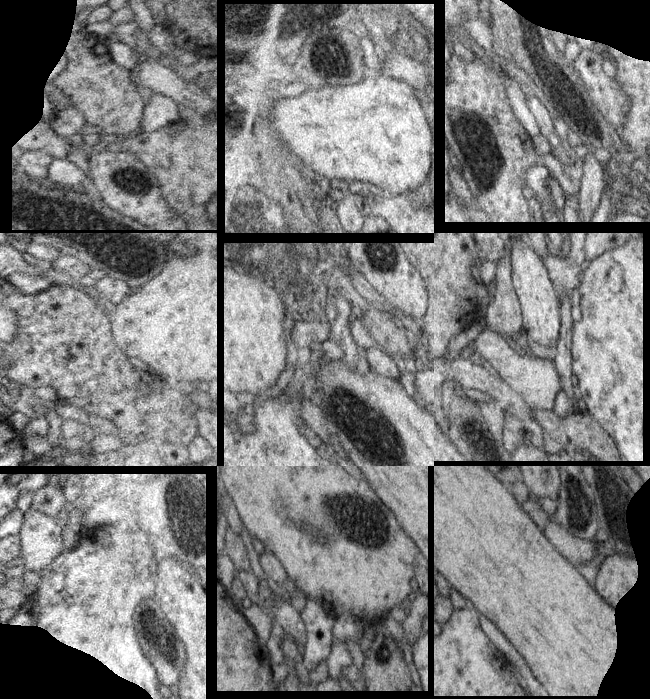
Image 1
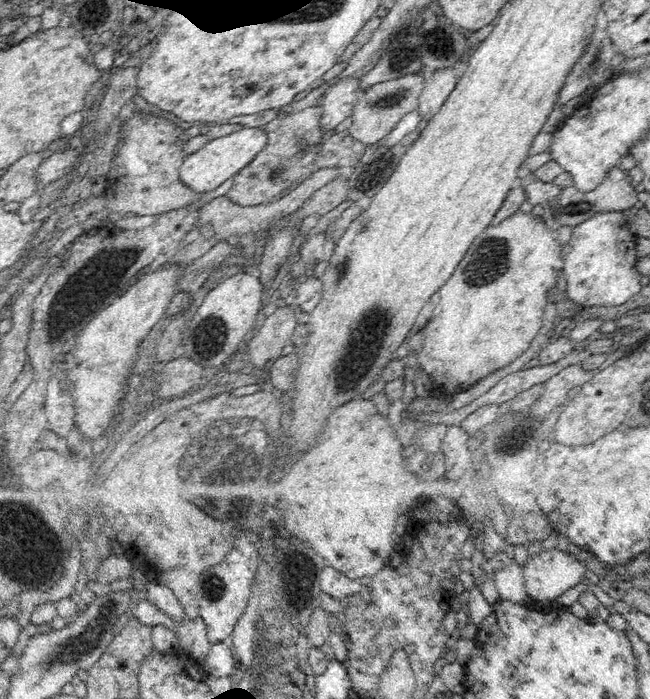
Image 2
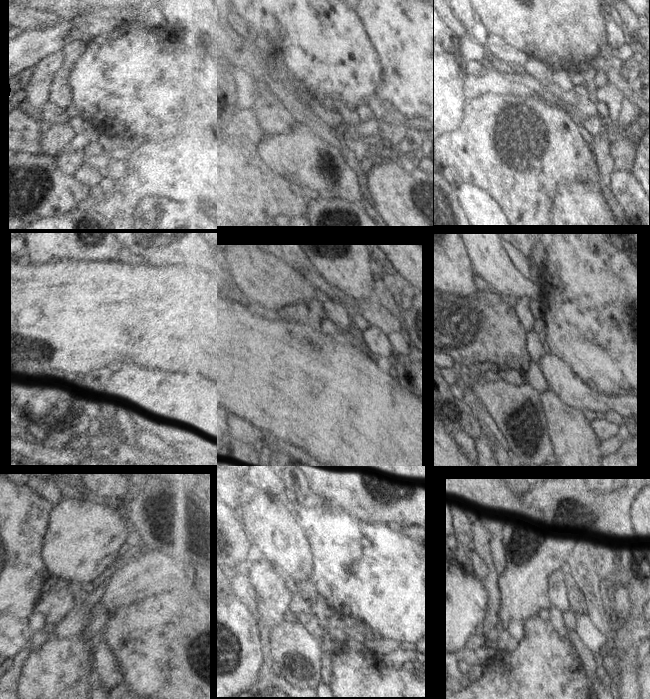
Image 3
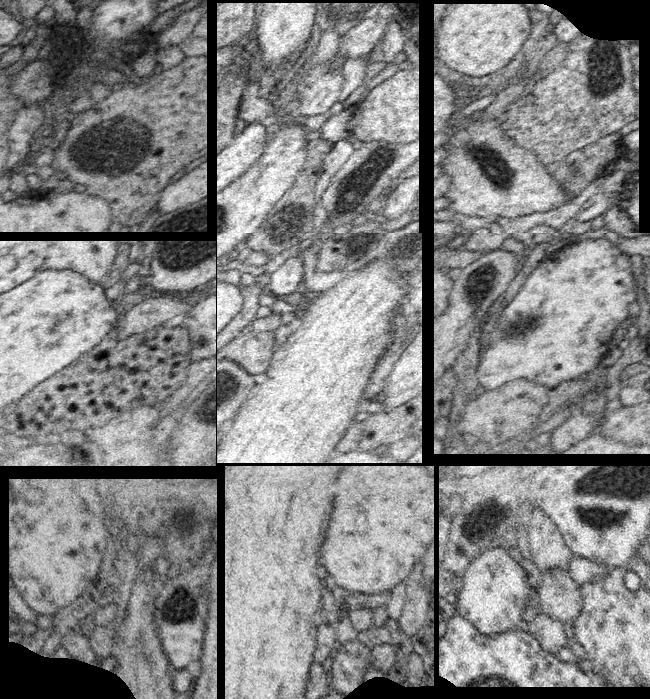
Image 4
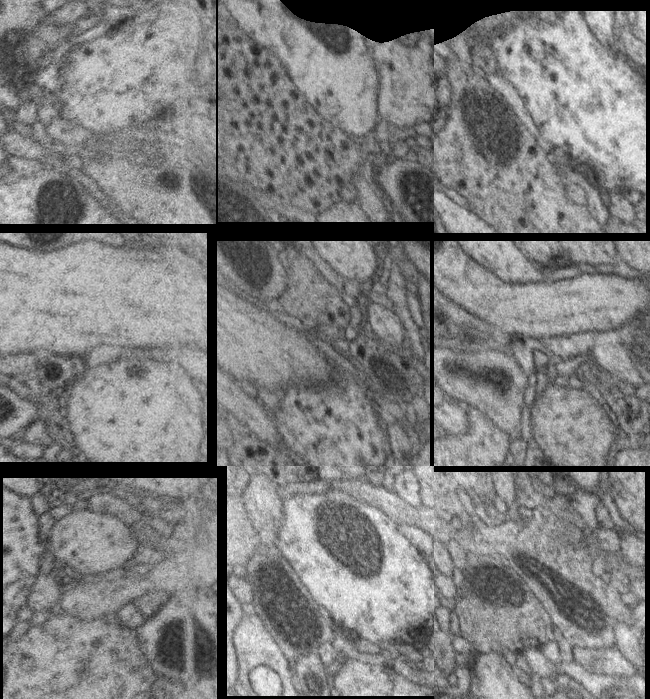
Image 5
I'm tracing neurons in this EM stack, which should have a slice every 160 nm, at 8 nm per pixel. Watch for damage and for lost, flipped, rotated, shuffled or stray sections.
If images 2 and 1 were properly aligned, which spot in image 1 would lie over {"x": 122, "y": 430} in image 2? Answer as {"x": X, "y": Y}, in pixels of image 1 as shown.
{"x": 308, "y": 135}

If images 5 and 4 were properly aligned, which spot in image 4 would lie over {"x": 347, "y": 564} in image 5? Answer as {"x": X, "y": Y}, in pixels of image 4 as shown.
{"x": 543, "y": 345}

